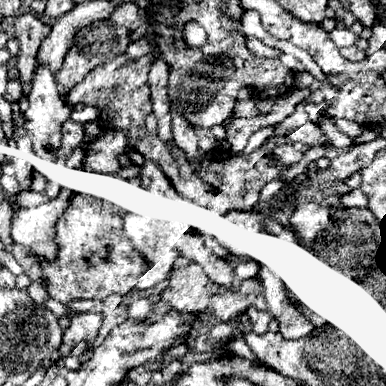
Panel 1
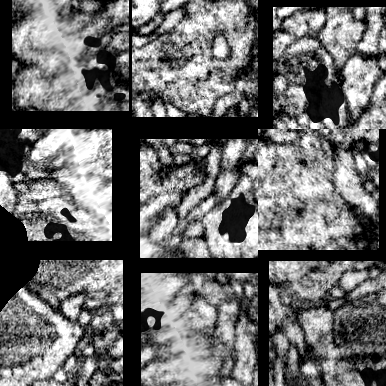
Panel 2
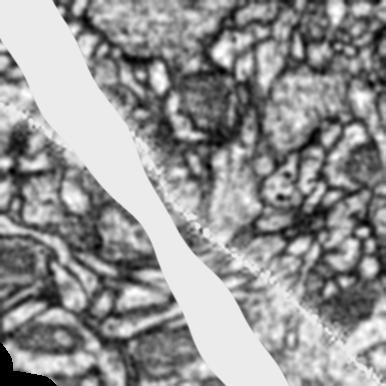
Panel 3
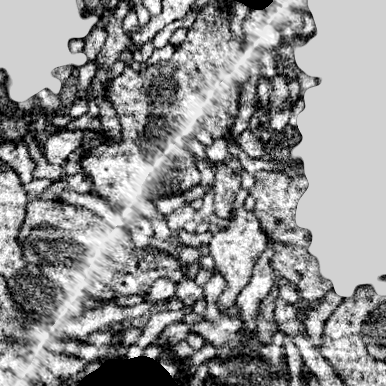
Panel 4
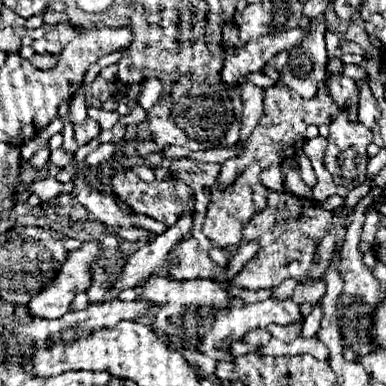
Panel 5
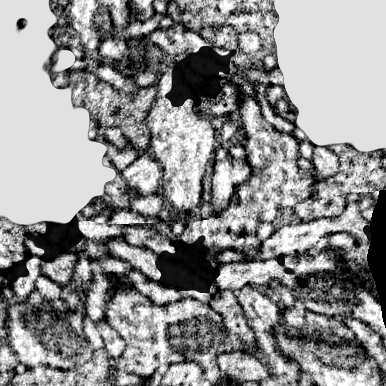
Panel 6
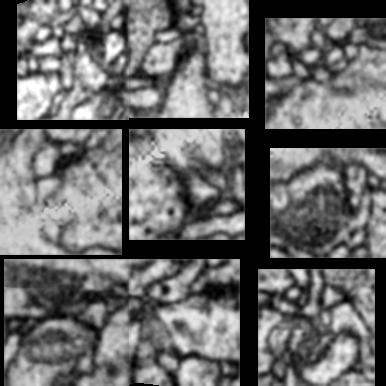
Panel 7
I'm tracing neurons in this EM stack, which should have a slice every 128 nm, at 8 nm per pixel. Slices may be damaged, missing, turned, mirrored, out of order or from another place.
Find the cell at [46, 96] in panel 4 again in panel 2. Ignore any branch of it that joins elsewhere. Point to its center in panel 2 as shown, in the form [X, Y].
[16, 12]

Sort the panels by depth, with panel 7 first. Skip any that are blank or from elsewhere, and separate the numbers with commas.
7, 6, 3, 5, 1, 2, 4

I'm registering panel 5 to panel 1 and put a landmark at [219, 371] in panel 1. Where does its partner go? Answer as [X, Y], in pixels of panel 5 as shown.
[142, 342]

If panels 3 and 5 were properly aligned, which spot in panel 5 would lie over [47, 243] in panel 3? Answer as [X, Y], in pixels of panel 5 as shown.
[50, 238]

